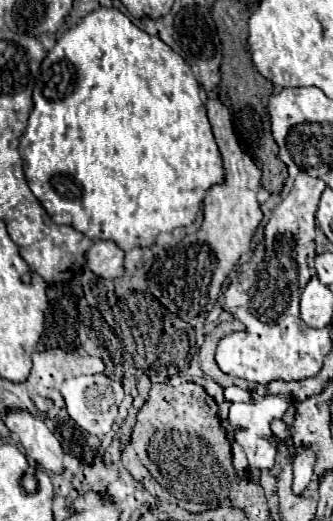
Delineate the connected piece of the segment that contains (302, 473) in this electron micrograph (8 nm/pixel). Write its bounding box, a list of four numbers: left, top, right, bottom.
[293,449,315,495]

